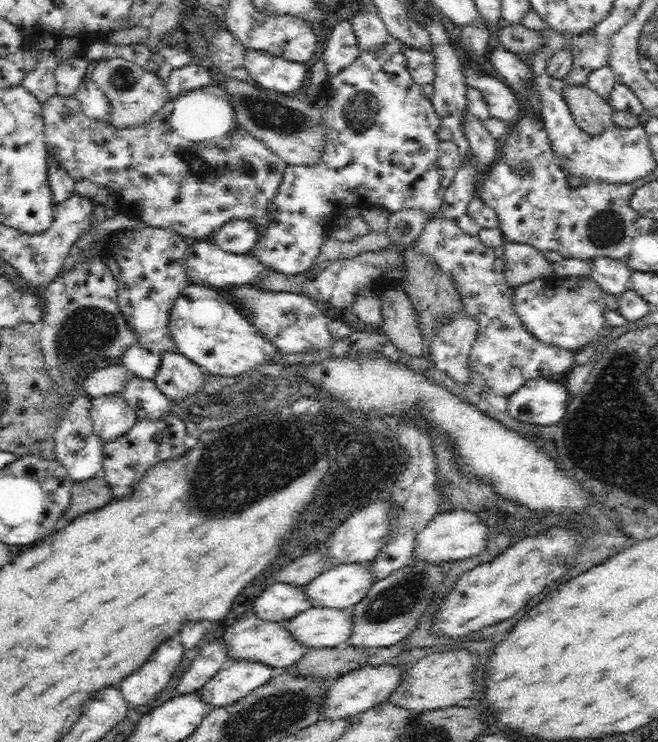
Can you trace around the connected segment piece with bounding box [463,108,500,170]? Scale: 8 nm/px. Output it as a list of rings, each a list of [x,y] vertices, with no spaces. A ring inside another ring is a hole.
[[[468,108],[463,112],[463,133],[469,142],[471,152],[474,154],[474,157],[478,160],[483,169],[486,170],[500,155],[500,149],[496,146],[497,139],[495,139],[490,134],[490,131],[487,130],[485,122],[470,114]]]

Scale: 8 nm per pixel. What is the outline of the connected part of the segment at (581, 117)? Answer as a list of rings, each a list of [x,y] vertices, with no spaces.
[[[566,85],[563,97],[576,124],[589,135],[596,136],[613,124],[610,103],[588,85]]]

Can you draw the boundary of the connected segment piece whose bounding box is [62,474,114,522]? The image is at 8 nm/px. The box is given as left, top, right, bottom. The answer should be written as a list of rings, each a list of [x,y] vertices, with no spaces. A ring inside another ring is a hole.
[[[101,474],[85,481],[75,482],[71,490],[70,506],[64,512],[62,520],[72,522],[76,516],[103,508],[113,499],[112,491]]]

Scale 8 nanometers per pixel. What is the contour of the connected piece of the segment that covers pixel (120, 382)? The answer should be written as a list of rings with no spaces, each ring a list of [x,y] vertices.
[[[120,363],[89,371],[88,376],[80,384],[85,395],[96,399],[103,395],[122,395],[130,378],[134,378],[134,373],[130,373]]]

